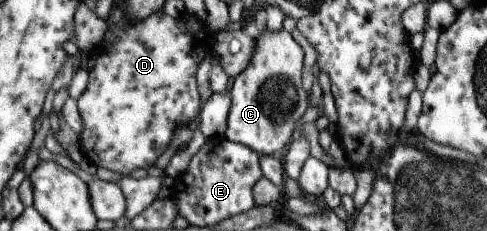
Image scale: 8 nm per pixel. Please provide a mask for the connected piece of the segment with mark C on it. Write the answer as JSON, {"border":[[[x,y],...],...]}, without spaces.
{"border":[[[282,29],[262,32],[255,40],[249,64],[232,80],[230,109],[222,137],[250,148],[258,156],[278,155],[307,108],[306,94],[301,86],[304,52]]]}

